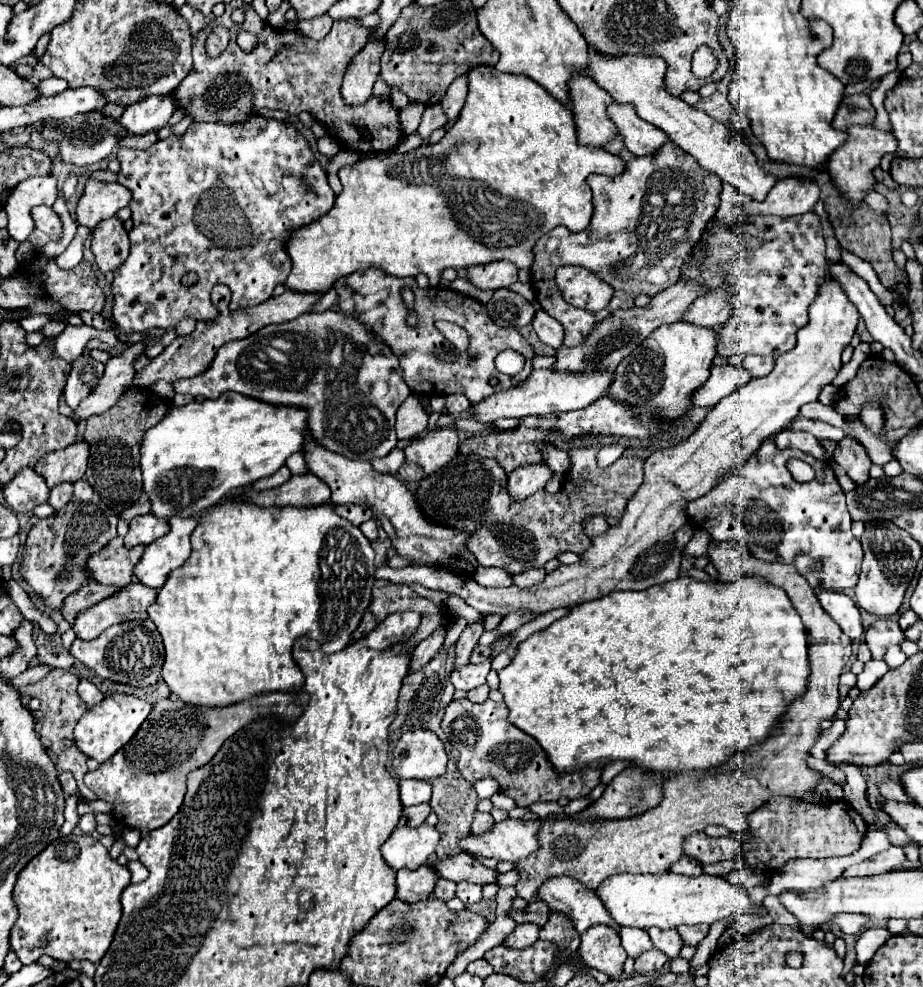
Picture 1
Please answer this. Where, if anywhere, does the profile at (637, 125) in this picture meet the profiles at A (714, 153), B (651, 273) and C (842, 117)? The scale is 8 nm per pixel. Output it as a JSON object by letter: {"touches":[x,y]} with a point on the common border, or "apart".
{"A":{"touches":[643,118]},"B":{"touches":[653,152]},"C":"apart"}

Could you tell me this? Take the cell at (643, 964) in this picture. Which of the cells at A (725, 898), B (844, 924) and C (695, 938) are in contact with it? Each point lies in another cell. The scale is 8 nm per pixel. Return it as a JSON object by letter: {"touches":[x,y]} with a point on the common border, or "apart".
{"A":"apart","B":"apart","C":"apart"}

